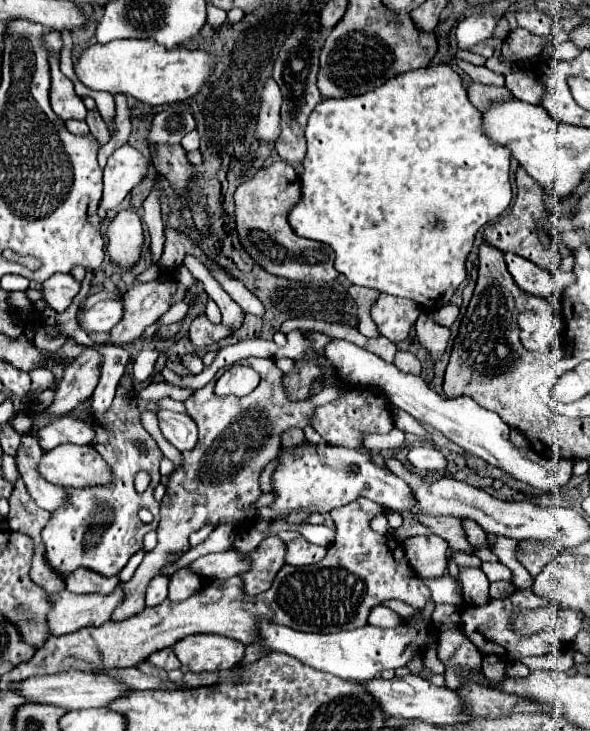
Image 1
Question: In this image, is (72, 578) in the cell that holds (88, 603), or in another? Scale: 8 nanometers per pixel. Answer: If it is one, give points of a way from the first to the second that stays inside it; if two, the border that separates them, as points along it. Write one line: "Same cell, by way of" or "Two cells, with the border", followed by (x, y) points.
Two cells, with the border (66, 589), (74, 592), (74, 594), (100, 593), (108, 595), (111, 594), (111, 591), (114, 591), (119, 581)

